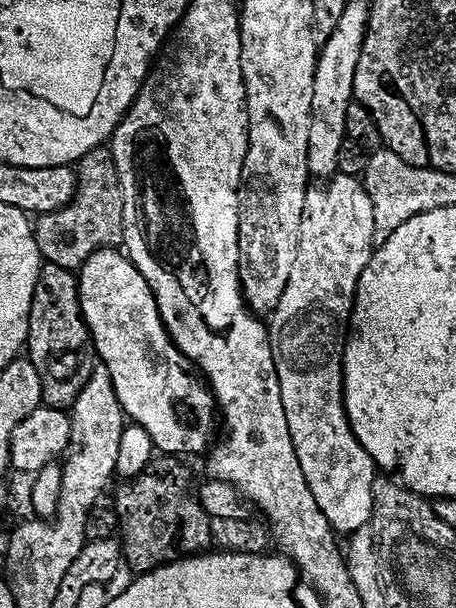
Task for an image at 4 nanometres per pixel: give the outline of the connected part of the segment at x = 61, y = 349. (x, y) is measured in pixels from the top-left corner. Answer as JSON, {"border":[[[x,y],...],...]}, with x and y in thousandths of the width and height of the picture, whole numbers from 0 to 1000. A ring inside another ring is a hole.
{"border":[[[103,433],[86,452],[64,515],[64,554],[55,572],[90,620],[94,661],[107,669],[154,673],[213,602],[204,582],[200,543],[182,526],[173,500],[173,462],[167,447]]]}

